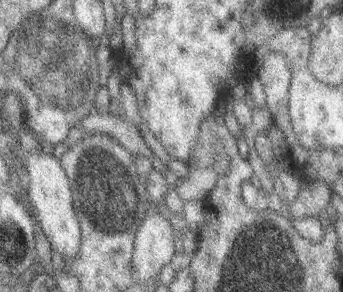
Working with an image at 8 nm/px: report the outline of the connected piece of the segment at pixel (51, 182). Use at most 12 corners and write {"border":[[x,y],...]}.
{"border":[[26,152],[25,194],[50,250],[80,245],[69,181],[53,155]]}

